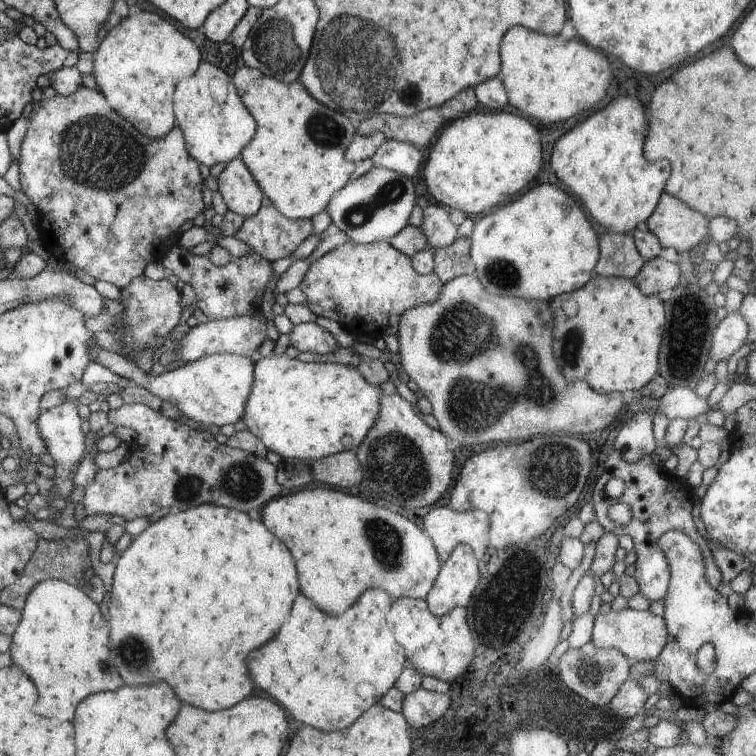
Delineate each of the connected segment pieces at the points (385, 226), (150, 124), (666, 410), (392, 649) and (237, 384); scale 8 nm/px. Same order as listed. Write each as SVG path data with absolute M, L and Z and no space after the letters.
M373 166L334 193L325 209L331 223L336 224L344 234L347 234L348 241L368 244L395 237L409 224L414 208L416 208L414 182L406 175L400 176L397 172L384 167Z
M146 10L132 11L116 26L108 30L104 40L93 53L93 75L98 88L108 99L108 103L123 119L126 119L143 135L159 139L172 132L174 114L176 124L185 135L189 153L198 162L210 167L217 162L228 162L239 156L241 150L255 137L257 129L254 117L241 101L236 87L230 84L228 76L215 66L202 61L200 50L174 30L176 26L162 18L158 12Z
M686 387L674 388L668 394L664 394L658 404L654 406L660 414L664 414L668 420L684 419L694 422L696 416L708 413L714 408L708 405L707 398L697 396L693 389Z
M366 590L346 614L328 616L308 598L298 598L294 618L282 626L282 634L250 652L248 672L254 686L278 698L290 716L302 724L326 732L353 725L394 687L408 663L386 616L393 601L385 590Z
M98 345L89 348L90 360L100 363L115 375L131 380L134 386L144 387L162 400L177 406L183 415L204 424L224 426L236 424L246 414L247 402L251 396L255 380L255 364L250 357L237 354L211 354L190 361L186 366L176 368L152 377L142 371L136 363L116 351Z

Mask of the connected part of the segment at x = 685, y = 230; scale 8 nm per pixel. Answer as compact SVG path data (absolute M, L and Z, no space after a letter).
M664 192L657 208L645 222L662 247L674 248L681 253L685 250L690 251L708 238L709 219L678 197Z

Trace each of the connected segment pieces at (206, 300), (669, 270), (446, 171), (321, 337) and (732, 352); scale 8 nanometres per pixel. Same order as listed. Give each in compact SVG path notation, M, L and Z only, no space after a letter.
M173 246L161 263L168 273L190 284L196 293L196 307L211 320L260 312L260 304L266 284L272 278L272 264L260 253L250 251L233 259L223 267L217 267L207 256L193 255L188 249Z
M662 257L647 260L633 278L646 295L665 293L678 286L681 281L680 267Z
M478 112L449 122L437 136L424 166L429 195L439 205L464 214L482 214L498 207L520 190L542 164L538 130L522 116L510 112Z
M316 321L293 326L289 333L289 344L300 352L314 352L314 354L328 354L338 351L340 347L336 344L334 336Z
M739 310L730 313L719 321L709 350L710 360L734 361L739 356L739 349L745 344L749 326L741 317Z

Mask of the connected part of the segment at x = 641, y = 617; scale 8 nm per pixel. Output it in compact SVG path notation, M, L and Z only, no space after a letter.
M626 607L618 612L611 610L607 614L598 613L595 616L590 642L599 649L619 650L624 656L627 656L631 662L646 662L646 660L653 661L661 653L662 648L664 648L668 640L667 636L667 624L663 616L655 615L649 610L639 611Z

